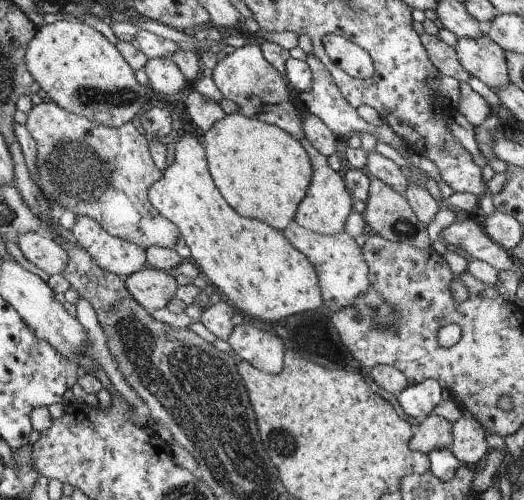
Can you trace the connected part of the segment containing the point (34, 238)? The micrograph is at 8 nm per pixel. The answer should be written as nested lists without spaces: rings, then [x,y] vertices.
[[[43,231],[19,235],[17,246],[37,268],[51,275],[61,275],[67,266],[69,255],[59,243]]]

